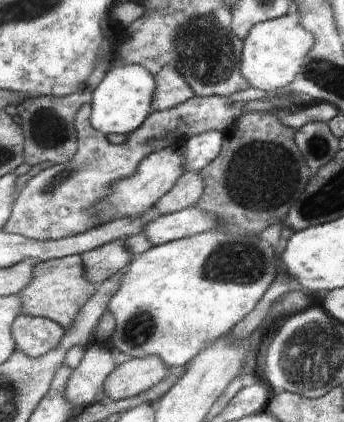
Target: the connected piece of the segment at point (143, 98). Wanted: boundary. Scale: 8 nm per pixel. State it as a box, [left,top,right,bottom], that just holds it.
[90,59,156,136]

